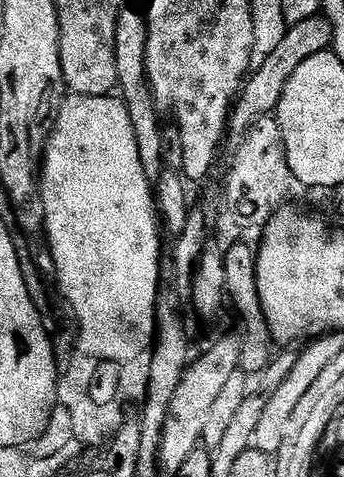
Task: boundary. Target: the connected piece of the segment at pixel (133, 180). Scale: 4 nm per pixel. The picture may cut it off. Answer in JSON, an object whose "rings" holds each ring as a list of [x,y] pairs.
{"rings":[[[113,94],[111,96],[78,96],[73,95],[71,98],[65,99],[64,105],[60,108],[60,113],[56,119],[56,125],[53,126],[52,132],[48,135],[48,144],[44,147],[44,163],[40,173],[40,193],[42,194],[42,202],[44,203],[44,230],[43,235],[48,236],[48,248],[52,258],[52,268],[56,272],[56,280],[60,283],[60,292],[68,299],[68,304],[72,307],[72,312],[76,315],[76,324],[80,327],[80,344],[78,344],[79,351],[86,355],[92,355],[93,358],[99,362],[107,362],[109,364],[118,364],[127,366],[131,360],[136,360],[144,351],[147,353],[153,347],[156,339],[156,310],[158,307],[158,299],[156,295],[160,292],[160,228],[162,232],[162,224],[158,219],[158,200],[154,195],[153,181],[146,178],[146,170],[142,170],[142,158],[138,158],[138,138],[134,134],[134,122],[130,122],[130,114],[128,113],[128,106],[124,103],[119,95]]]}

